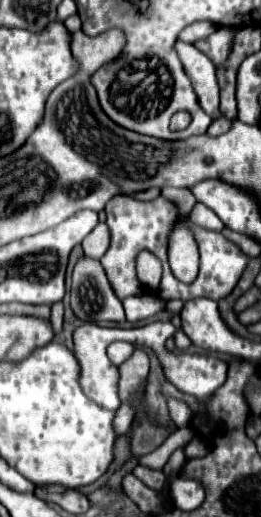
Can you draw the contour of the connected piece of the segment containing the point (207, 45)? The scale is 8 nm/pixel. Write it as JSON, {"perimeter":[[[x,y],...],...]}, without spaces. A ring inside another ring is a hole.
{"perimeter":[[[220,27],[214,35],[208,35],[204,39],[198,39],[192,43],[196,49],[206,53],[214,65],[220,65],[226,61],[228,51],[230,51],[230,41],[234,39],[234,29],[230,27]]]}

